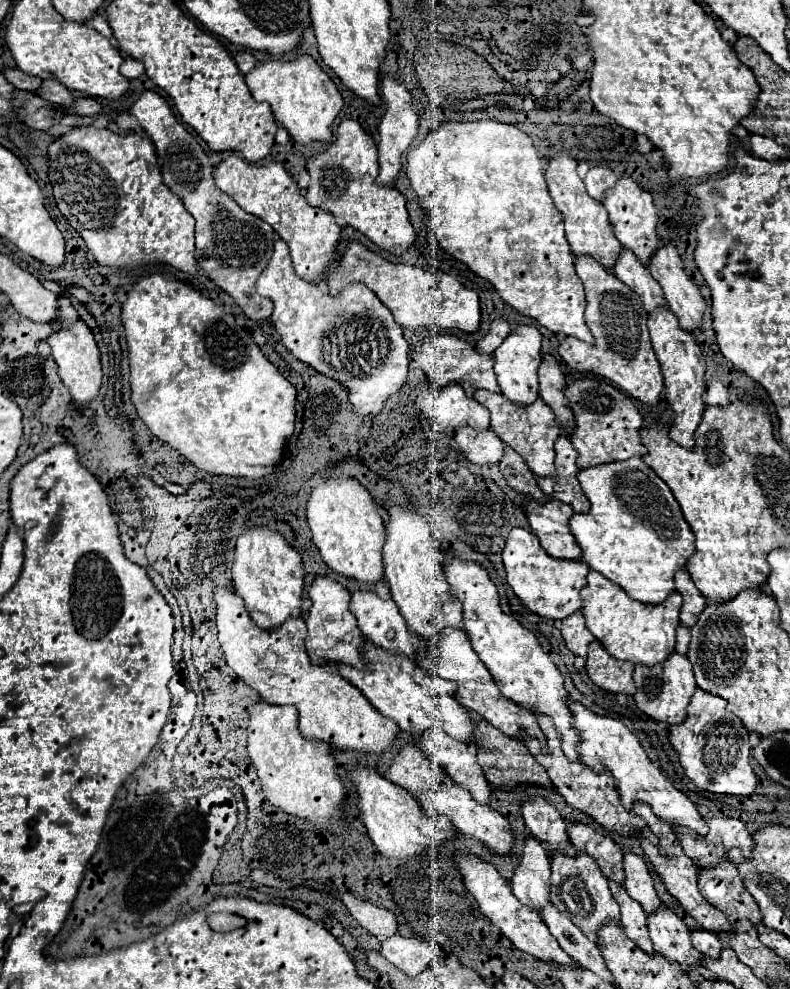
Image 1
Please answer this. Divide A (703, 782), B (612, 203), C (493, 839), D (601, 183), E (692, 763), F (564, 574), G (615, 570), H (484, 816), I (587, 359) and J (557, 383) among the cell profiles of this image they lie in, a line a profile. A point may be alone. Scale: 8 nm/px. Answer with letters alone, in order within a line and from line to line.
A E
B
C H
D
F
G
I
J

